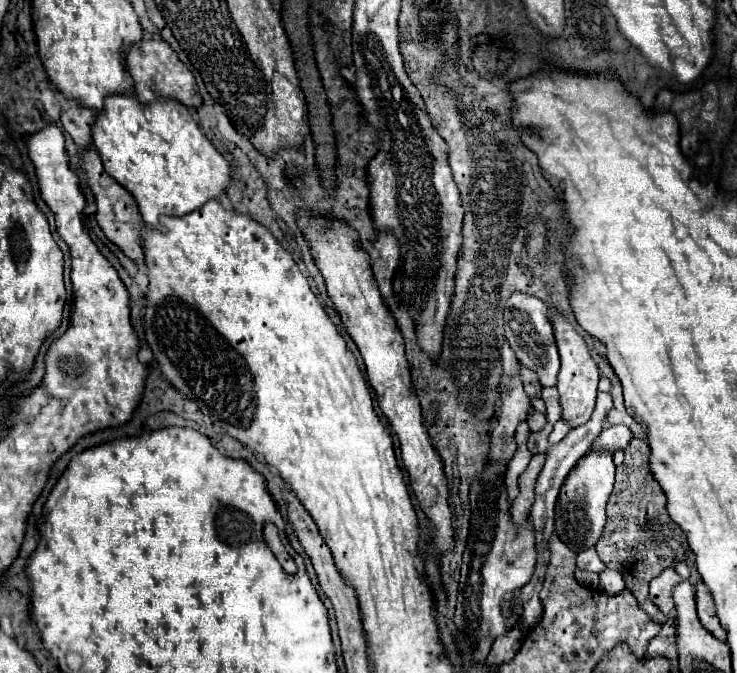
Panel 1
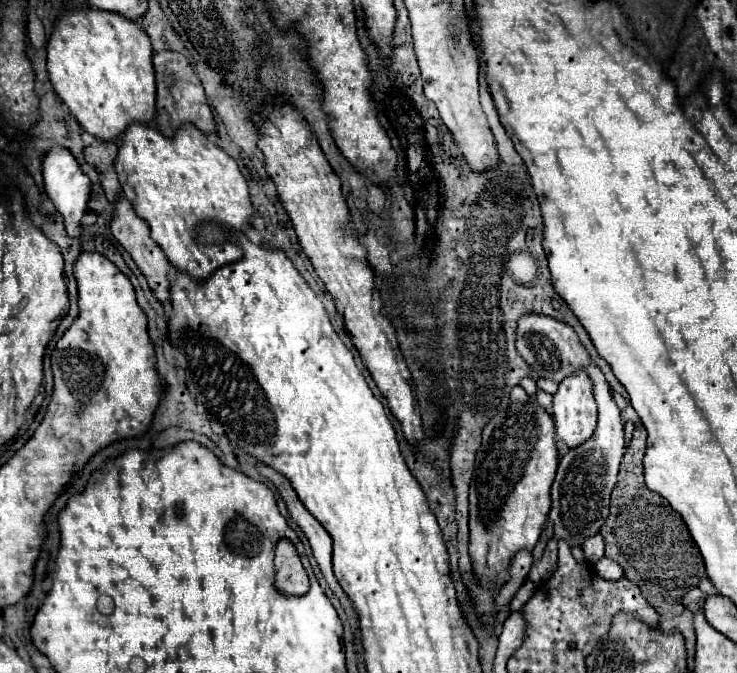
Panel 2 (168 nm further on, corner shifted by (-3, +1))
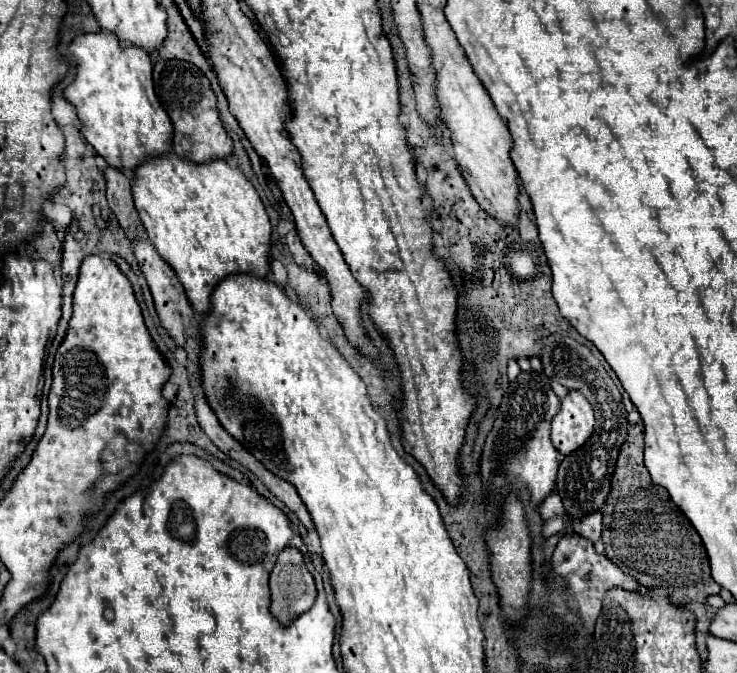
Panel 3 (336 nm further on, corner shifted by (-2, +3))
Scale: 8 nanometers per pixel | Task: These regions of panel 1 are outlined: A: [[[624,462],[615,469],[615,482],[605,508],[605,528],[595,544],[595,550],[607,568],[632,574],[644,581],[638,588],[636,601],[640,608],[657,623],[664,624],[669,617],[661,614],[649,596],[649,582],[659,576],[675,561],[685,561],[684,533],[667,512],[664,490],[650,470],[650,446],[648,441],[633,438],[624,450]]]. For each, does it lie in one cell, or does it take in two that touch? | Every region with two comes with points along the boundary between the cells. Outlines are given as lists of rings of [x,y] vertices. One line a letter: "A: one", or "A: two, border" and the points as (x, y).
A: one

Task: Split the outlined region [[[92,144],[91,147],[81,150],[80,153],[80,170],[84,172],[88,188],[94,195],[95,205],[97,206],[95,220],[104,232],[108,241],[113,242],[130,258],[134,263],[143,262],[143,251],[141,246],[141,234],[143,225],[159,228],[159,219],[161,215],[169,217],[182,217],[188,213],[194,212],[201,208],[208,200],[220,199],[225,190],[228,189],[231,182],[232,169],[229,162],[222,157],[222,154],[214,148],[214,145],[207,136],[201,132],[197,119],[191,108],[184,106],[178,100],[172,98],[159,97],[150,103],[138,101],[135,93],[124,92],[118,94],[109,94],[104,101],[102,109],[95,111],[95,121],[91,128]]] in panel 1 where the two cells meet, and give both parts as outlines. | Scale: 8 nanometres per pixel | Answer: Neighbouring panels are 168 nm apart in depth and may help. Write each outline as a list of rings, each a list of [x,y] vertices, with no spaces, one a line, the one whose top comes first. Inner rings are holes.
[[[133,91],[109,94],[102,109],[95,111],[91,135],[91,147],[99,154],[107,174],[132,194],[147,226],[159,228],[161,215],[182,217],[198,210],[208,200],[220,199],[231,182],[229,162],[201,132],[193,110],[178,100],[159,97],[143,103],[138,101]]]
[[[93,147],[85,148],[80,152],[80,170],[84,172],[88,188],[94,195],[97,206],[95,220],[104,232],[108,241],[113,242],[134,263],[143,262],[143,251],[141,246],[141,234],[143,219],[139,212],[136,200],[122,185],[118,184],[112,176],[109,176],[102,165],[99,154]]]

